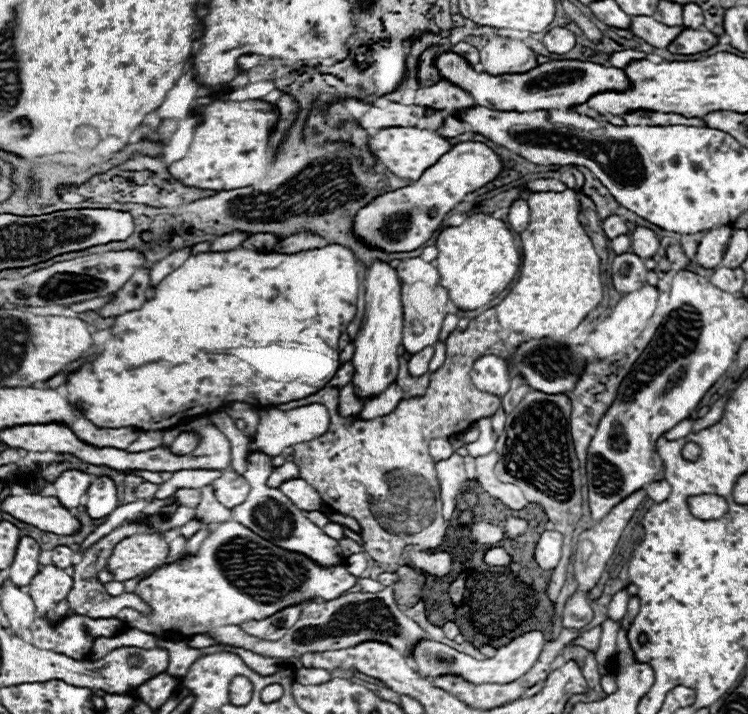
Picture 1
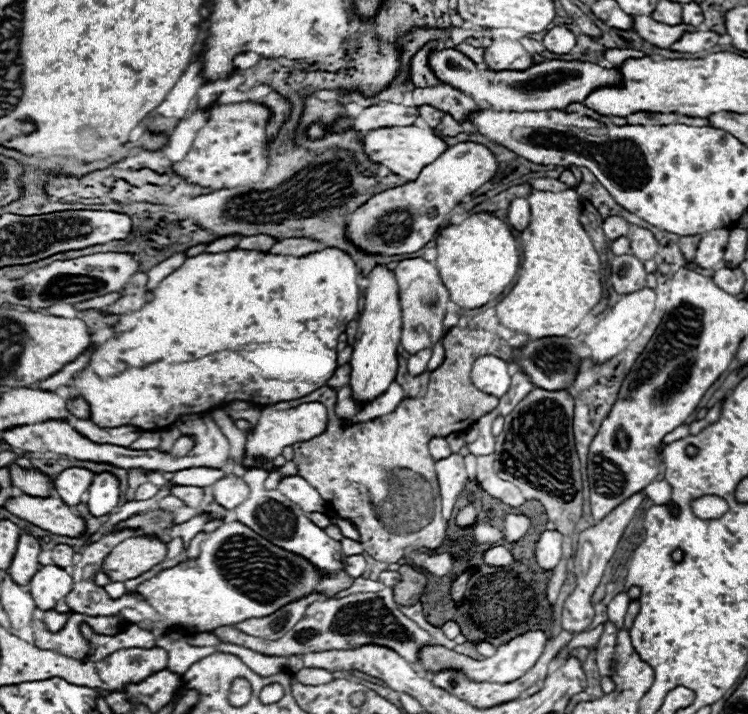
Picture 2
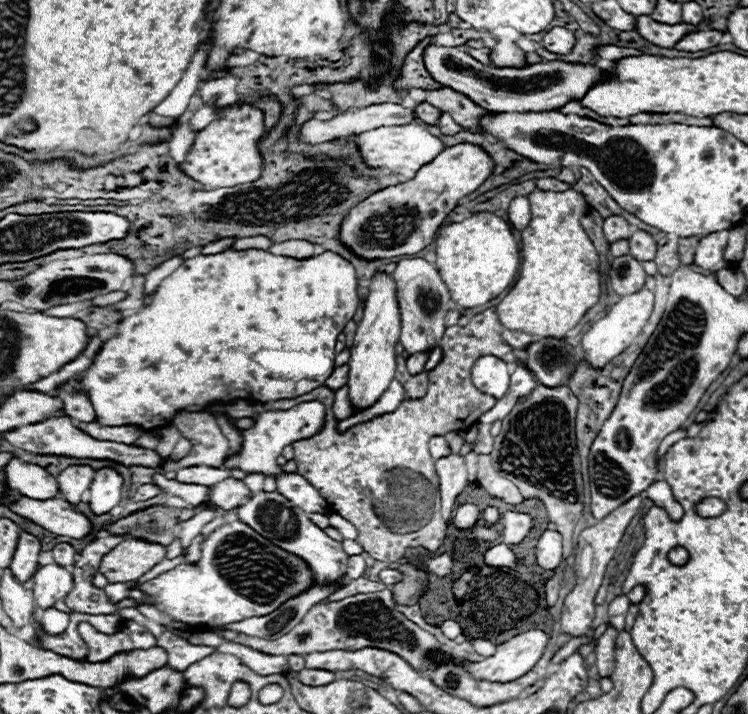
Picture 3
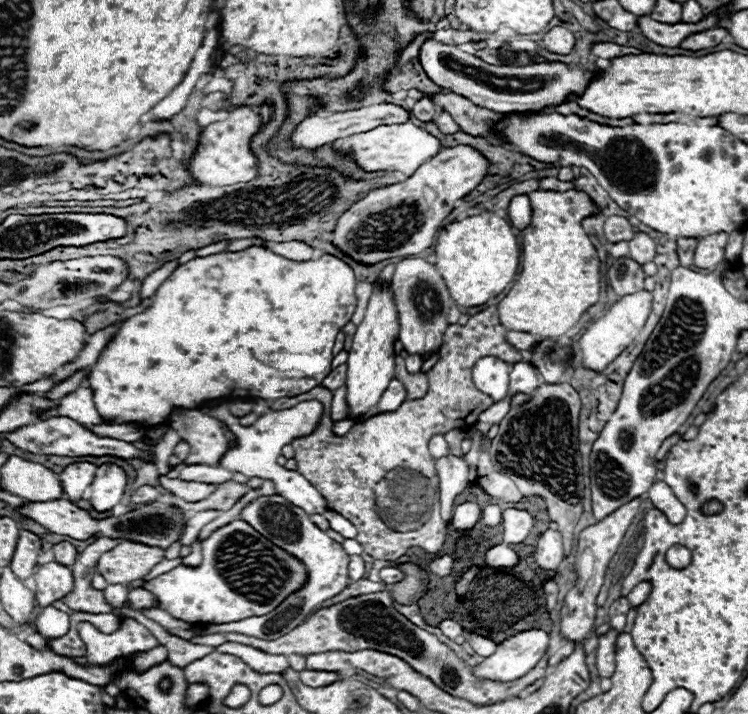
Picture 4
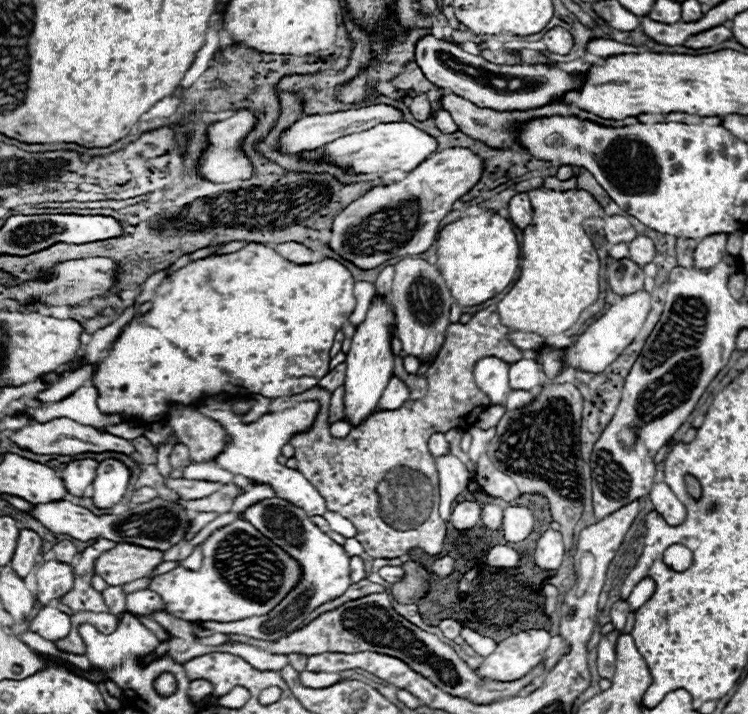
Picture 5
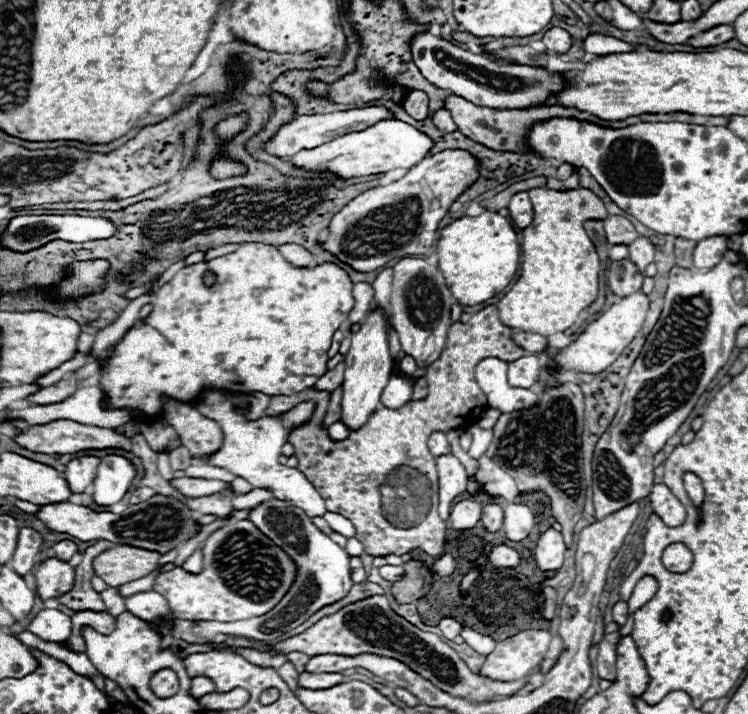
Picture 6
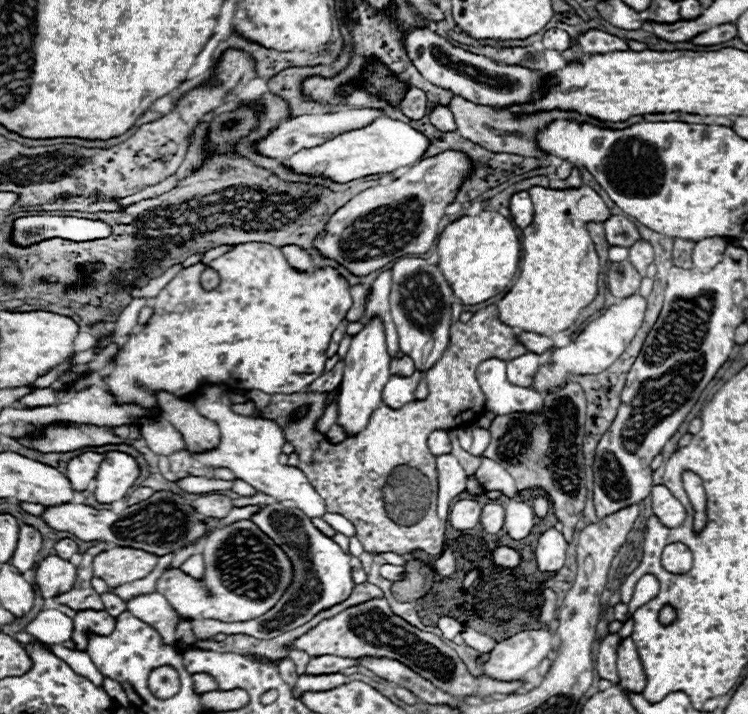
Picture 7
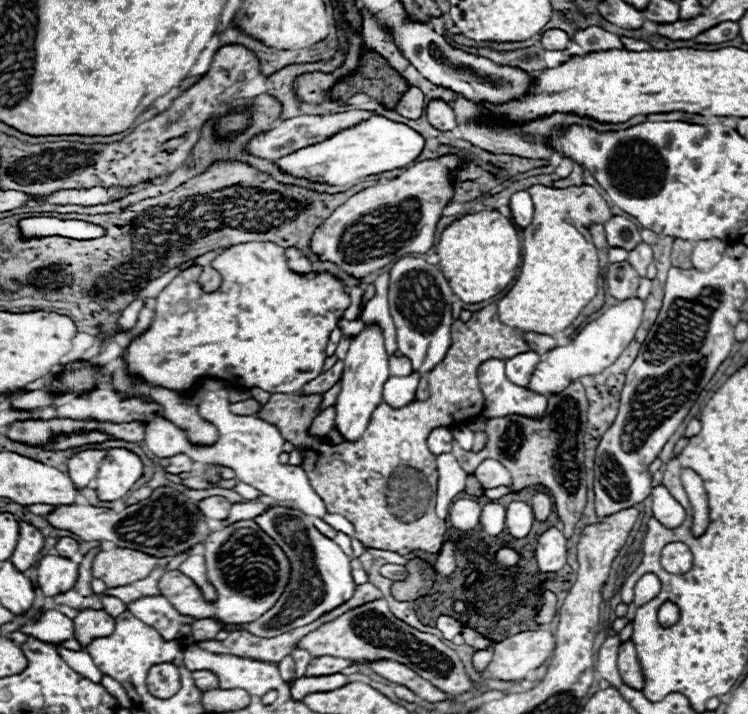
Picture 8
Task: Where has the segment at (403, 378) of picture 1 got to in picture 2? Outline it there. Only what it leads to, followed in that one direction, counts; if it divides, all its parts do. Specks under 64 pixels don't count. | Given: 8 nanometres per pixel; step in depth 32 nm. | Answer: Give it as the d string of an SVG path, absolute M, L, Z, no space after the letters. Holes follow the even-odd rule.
M398 356L396 382L406 390L408 396L420 398L420 396L424 396L424 392L426 392L426 388L428 388L428 372L420 374L420 376L410 376L408 370L406 370L406 358Z

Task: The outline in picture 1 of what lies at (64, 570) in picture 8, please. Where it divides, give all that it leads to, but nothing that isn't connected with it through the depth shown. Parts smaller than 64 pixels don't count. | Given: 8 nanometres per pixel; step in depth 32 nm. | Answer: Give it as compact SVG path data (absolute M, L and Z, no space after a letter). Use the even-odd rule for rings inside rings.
M50 564L50 566L44 566L34 576L34 580L30 582L28 588L30 588L30 596L34 600L36 610L50 612L70 592L72 578L62 568L56 568Z

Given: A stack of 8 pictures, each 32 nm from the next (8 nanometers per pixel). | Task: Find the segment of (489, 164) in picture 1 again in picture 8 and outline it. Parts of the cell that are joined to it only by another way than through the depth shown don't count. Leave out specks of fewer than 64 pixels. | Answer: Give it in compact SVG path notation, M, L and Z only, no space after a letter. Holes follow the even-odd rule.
M456 156L424 160L410 166L406 172L388 180L386 184L354 194L314 230L310 250L322 262L336 264L352 278L364 278L392 260L402 258L404 254L428 252L434 242L434 230L442 208L452 198L450 172L456 166Z

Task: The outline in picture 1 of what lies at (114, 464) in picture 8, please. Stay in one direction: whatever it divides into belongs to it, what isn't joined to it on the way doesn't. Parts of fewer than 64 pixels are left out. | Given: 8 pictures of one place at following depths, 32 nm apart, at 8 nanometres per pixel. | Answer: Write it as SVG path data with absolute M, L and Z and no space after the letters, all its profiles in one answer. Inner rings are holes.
M98 476L92 480L88 488L88 502L86 510L92 518L108 516L118 506L118 490L116 482L108 476Z

